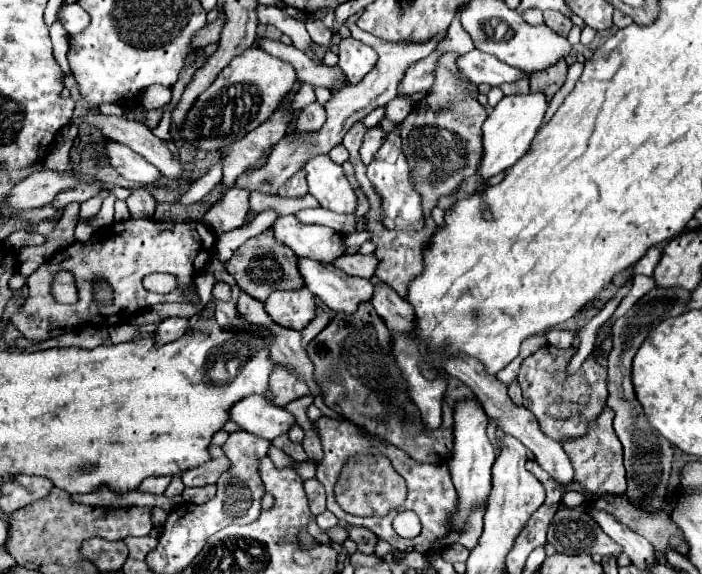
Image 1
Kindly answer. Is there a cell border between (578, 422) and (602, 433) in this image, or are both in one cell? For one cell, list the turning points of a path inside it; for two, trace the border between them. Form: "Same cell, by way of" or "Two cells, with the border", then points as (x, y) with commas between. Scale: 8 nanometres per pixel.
Two cells, with the border (562, 444), (563, 442), (576, 440), (587, 435), (589, 426), (596, 422), (602, 411), (607, 408)

